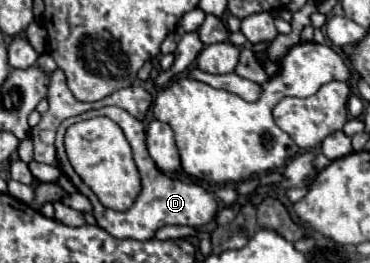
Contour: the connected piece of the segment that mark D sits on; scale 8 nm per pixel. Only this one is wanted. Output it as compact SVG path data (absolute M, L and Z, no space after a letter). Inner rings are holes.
M102 107L102 109L96 109L96 111L90 111L90 113L84 113L82 117L70 117L66 119L58 133L56 133L56 153L58 153L58 161L60 161L60 167L62 171L70 177L70 181L78 187L80 193L84 193L92 205L94 205L94 217L98 221L98 225L102 229L106 229L110 235L118 237L118 239L138 239L138 241L146 241L146 239L152 239L154 237L154 231L162 225L188 225L188 227L202 227L206 223L210 223L218 211L218 203L214 199L212 193L208 193L206 189L198 187L198 185L192 185L192 183L182 183L178 179L172 179L168 175L164 175L156 165L154 161L150 159L148 151L146 151L146 145L144 145L144 125L142 121L138 121L136 117L132 117L128 111L120 109L120 107ZM92 117L110 117L114 123L120 125L120 129L124 131L130 147L132 147L132 157L134 157L134 163L140 171L140 179L142 179L142 189L138 193L138 197L134 199L134 203L126 209L126 211L114 211L114 209L108 209L104 207L98 197L94 195L94 191L76 175L76 171L72 169L68 157L66 157L66 151L64 151L64 133L66 129L80 121L80 119L92 119Z

